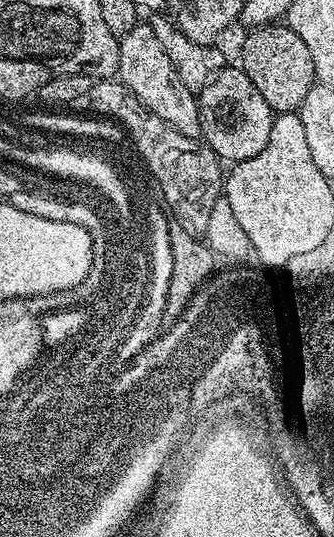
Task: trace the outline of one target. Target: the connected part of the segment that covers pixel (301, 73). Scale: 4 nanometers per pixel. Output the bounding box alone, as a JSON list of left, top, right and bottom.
[240,22,316,113]

